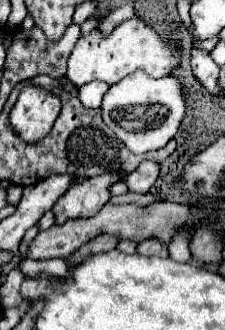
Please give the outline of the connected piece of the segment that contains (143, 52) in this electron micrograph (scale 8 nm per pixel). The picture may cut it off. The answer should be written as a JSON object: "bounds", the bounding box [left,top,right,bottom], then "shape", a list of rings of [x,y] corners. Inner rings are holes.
{"bounds":[67,17,177,83],"shape":[[[133,17],[117,25],[113,33],[107,37],[101,37],[99,31],[91,31],[87,37],[79,39],[69,57],[67,77],[73,83],[91,83],[95,79],[105,83],[117,83],[123,79],[123,75],[129,75],[141,69],[147,75],[159,79],[159,77],[165,77],[175,65],[177,65],[175,47],[165,43],[165,39],[159,37],[157,31],[145,25],[139,17]]]}

